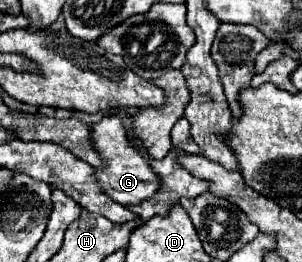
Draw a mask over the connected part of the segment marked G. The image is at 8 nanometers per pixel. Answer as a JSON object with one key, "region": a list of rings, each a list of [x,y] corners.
{"region":[[[110,115],[110,117],[104,117],[100,123],[94,123],[92,141],[94,141],[94,147],[100,151],[100,155],[106,161],[102,169],[96,169],[98,183],[116,203],[138,205],[146,199],[152,199],[160,191],[160,177],[152,171],[146,153],[138,147],[134,139],[128,137],[120,117]]]}

